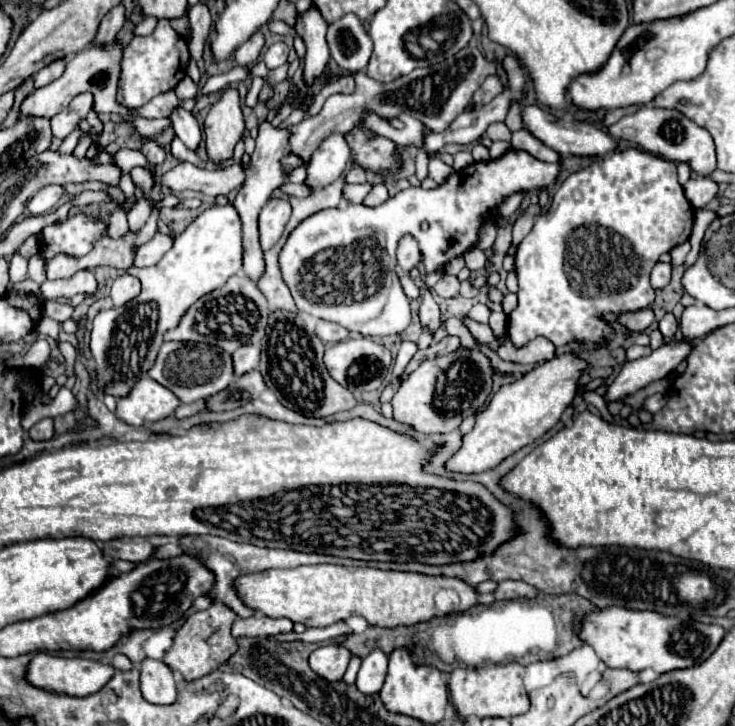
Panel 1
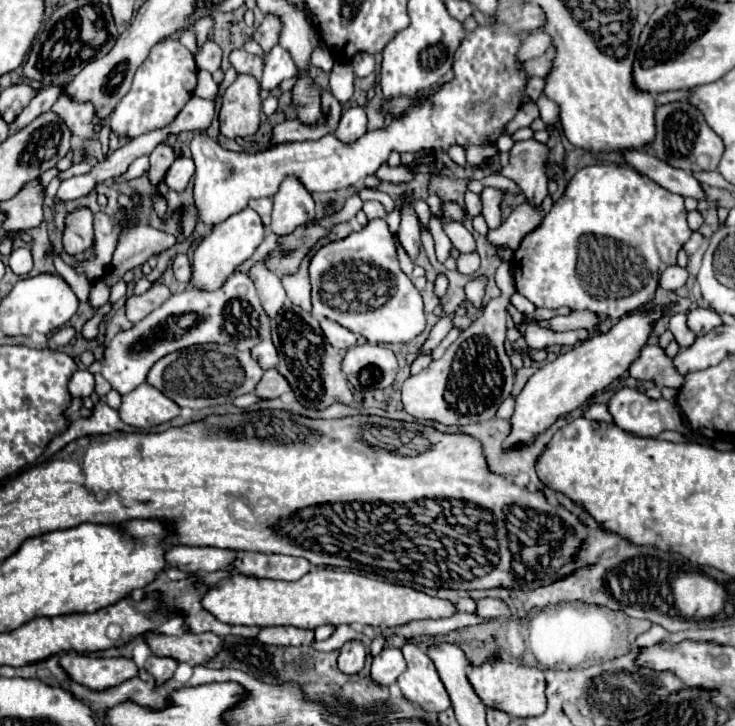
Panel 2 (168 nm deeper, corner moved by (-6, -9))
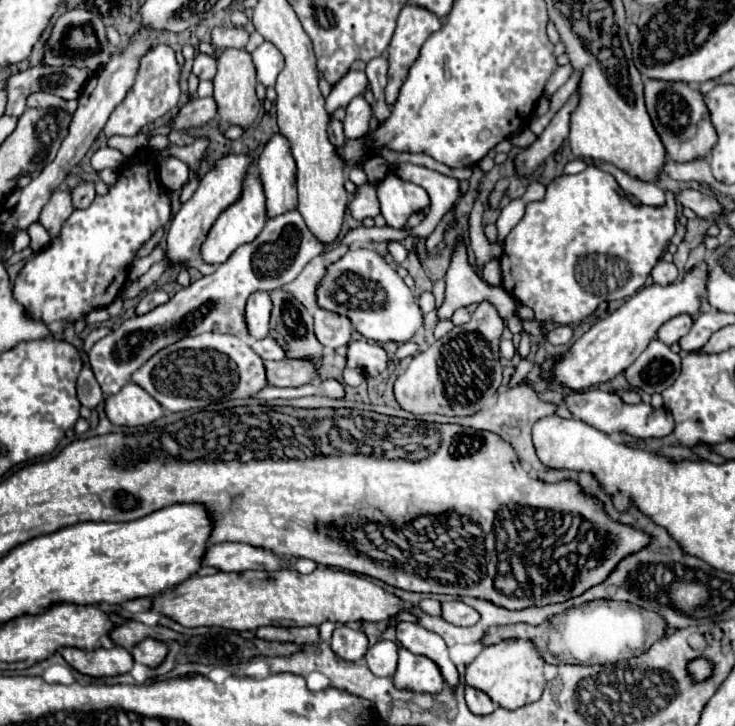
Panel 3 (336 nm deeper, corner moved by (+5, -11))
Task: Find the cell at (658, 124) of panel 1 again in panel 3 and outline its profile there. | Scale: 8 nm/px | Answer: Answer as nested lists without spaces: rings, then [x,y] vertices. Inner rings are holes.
[[[645,78],[645,104],[653,126],[657,128],[661,140],[665,140],[665,148],[669,152],[669,160],[685,162],[695,160],[697,156],[707,156],[717,142],[715,128],[709,120],[709,110],[705,106],[703,94],[697,88],[691,88],[685,82],[665,82]]]

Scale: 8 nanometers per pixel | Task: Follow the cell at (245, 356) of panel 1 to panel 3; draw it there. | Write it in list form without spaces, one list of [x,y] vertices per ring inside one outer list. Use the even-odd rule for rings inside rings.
[[[267,336],[265,340],[255,340],[253,350],[263,358],[263,360],[283,360],[285,350],[275,342],[275,338]]]

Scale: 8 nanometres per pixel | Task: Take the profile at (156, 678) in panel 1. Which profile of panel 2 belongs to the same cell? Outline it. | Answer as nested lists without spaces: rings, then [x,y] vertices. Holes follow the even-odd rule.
[[[150,656],[150,658],[146,660],[146,664],[144,664],[146,672],[154,676],[156,688],[162,686],[166,680],[170,680],[170,678],[174,676],[176,666],[178,666],[176,660],[172,660],[172,658],[160,658],[160,656]]]

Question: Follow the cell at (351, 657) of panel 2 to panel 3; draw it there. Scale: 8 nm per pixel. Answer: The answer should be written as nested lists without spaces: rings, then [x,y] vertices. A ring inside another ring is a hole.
[[[337,624],[333,638],[331,638],[331,648],[337,656],[341,656],[343,660],[361,660],[367,652],[369,640],[365,636],[363,630],[351,630],[345,624]]]

